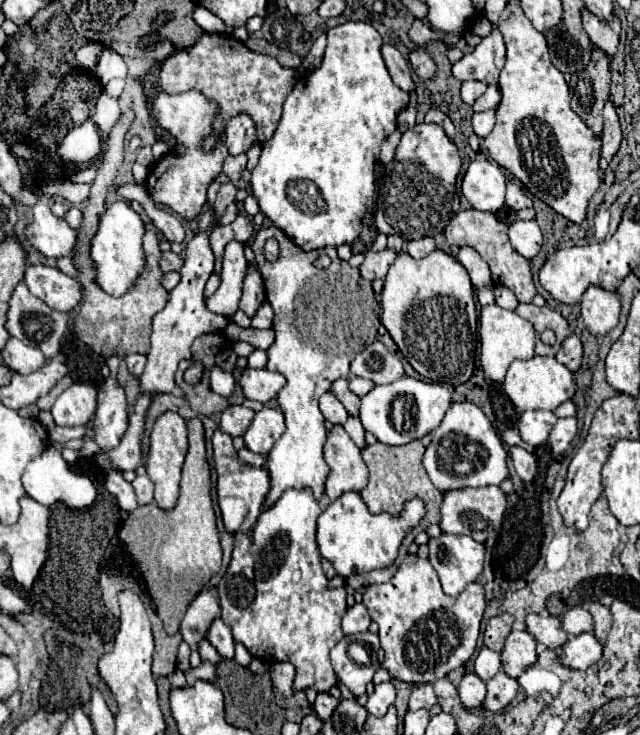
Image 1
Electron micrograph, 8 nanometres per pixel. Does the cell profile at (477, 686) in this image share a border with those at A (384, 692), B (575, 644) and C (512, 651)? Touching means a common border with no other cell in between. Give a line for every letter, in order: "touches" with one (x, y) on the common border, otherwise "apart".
A: apart
B: apart
C: apart

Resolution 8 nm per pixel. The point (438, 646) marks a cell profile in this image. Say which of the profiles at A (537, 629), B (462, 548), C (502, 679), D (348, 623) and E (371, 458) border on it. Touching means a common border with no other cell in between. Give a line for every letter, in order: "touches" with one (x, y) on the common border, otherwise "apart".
A: apart
B: touches (441, 583)
C: apart
D: touches (367, 611)
E: touches (392, 576)

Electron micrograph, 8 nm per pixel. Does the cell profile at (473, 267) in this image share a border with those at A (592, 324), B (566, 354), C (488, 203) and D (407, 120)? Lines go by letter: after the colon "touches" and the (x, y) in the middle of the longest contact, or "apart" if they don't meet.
A: apart
B: apart
C: apart
D: apart

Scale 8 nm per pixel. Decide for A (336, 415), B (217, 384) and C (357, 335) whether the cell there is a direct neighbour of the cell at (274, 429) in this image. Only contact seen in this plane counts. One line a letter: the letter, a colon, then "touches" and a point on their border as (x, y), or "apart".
A: apart
B: apart
C: touches (284, 423)

